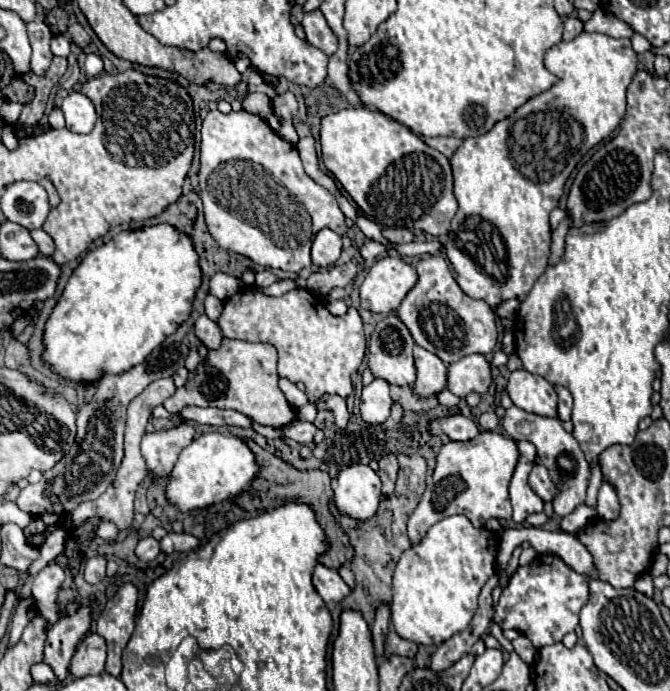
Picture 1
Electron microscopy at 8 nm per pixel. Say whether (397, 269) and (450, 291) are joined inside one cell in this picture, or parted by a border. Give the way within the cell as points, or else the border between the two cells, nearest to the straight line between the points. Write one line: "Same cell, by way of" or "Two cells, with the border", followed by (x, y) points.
Two cells, with the border (396, 312), (406, 294), (410, 292), (417, 282), (416, 269), (413, 265)

